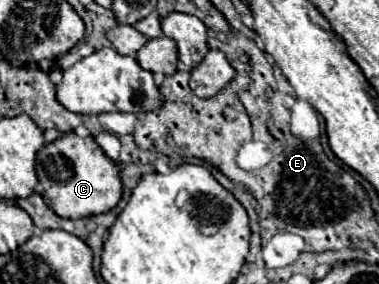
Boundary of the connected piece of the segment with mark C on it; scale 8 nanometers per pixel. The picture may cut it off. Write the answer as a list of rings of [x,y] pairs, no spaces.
[[[66,133],[52,143],[46,143],[36,155],[36,175],[42,195],[54,213],[66,219],[80,219],[108,213],[122,197],[122,181],[116,163],[104,155],[92,135],[80,137]]]

